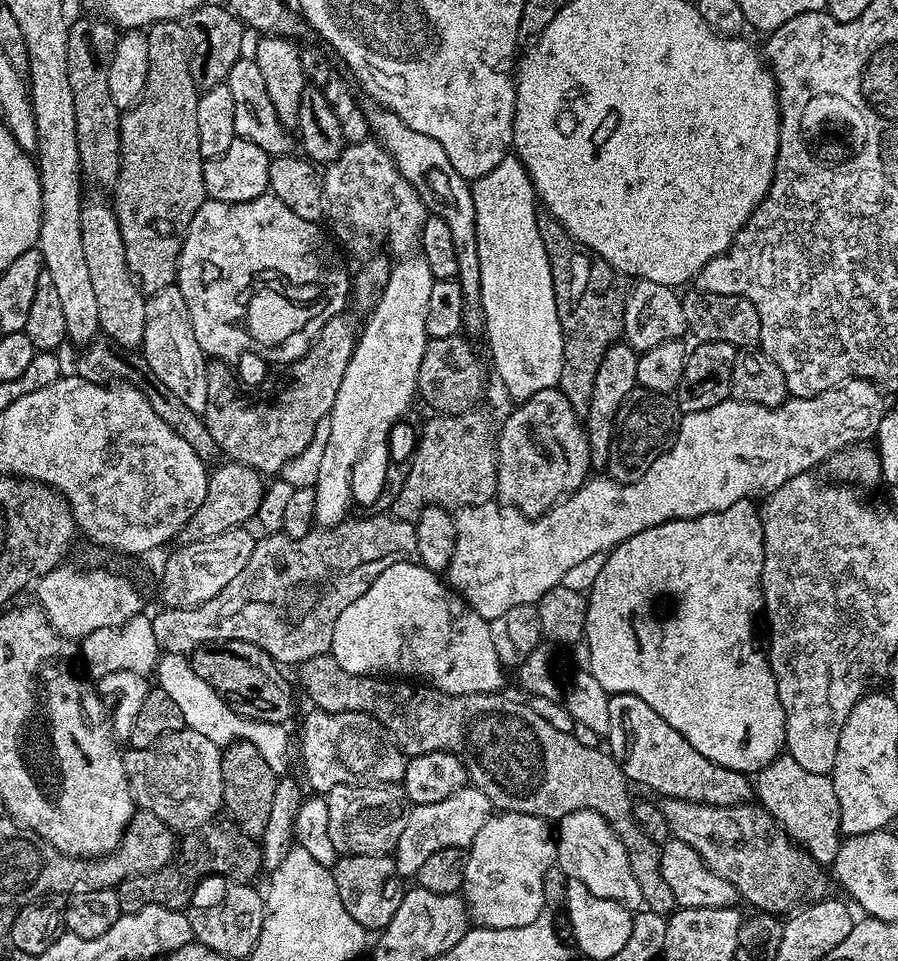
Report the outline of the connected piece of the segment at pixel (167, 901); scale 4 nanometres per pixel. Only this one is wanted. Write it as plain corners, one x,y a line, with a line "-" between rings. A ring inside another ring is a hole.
217,818
204,824
201,828
195,828
192,832
183,837
178,851
172,857
172,863
162,866
154,874
135,876
126,882
122,882
119,888
115,889
116,897
120,903
121,913
137,912
151,904
157,904
163,908
187,909
192,901
192,895
197,886
208,876
228,876
232,880
241,882
255,881
255,876
262,872
262,848
253,837
249,836
235,820
231,818

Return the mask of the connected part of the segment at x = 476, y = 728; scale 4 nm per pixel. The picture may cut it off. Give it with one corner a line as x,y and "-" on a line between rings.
331,654
305,660
299,665
298,672
309,698
316,703
313,705
319,711
365,712
373,717
375,723
400,747
405,757
421,756
427,752
453,752
464,761
471,787
482,790
482,794
486,794
486,798
492,803
493,809
543,816
549,822
559,822
574,810
594,810
602,814
614,834
618,834
622,846
626,846
630,870
634,870
638,890
642,890
644,908
662,917
677,911
674,893
667,885
666,878
662,878
660,844
638,826
632,809
634,796
633,793
628,793
630,782
624,776
624,771
616,765
616,759
603,747
582,746
582,742
578,742
578,738
574,738
571,732
556,730
549,722
540,718
528,702
519,704
518,701
504,696
505,694
446,694
439,692
437,688
417,686
412,682
393,682
391,679
375,676
351,676
346,674
346,670
342,670
342,666
338,666

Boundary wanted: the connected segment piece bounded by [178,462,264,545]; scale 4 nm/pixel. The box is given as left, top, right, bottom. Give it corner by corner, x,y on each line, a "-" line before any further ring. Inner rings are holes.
224,462
221,468
213,467
208,478
206,498
202,498
202,506
198,506
194,518
180,531
179,543
185,545
199,540
209,540
231,528
247,525
247,520
260,508
260,495
264,492
260,480
261,473
244,464

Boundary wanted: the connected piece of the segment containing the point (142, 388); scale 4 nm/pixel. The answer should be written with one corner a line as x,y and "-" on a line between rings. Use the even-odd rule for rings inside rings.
100,338
87,345
81,352
84,353
76,360
75,375
95,384
113,382
133,384
146,398
146,402
150,402
150,406
154,406
154,414
158,414
158,418
162,418
162,422
166,422
166,426
170,426
178,435
186,438
186,442
190,442
190,446
194,446
194,454
198,454
201,460
211,462
215,456
221,455
220,447
214,442
205,417
201,413
190,410
190,406
186,406
186,402
182,402
182,398
178,398
171,390
166,390
166,386
162,386
162,378
158,378
158,374
151,372
135,351
117,348
107,339

